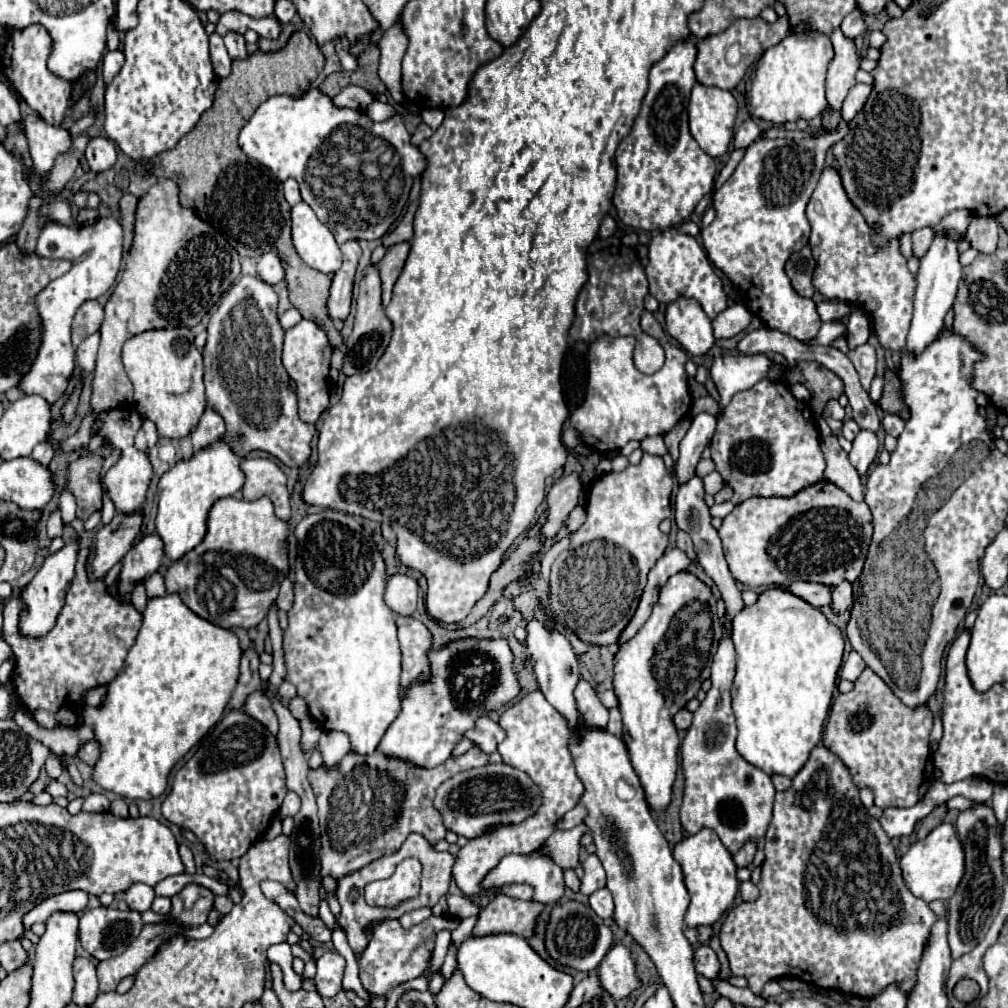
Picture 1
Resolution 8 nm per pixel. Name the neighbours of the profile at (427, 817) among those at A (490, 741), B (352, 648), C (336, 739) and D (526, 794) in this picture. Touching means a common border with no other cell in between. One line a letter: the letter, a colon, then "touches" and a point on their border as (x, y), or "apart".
A: touches (482, 749)
B: touches (363, 753)
C: touches (338, 762)
D: touches (443, 783)

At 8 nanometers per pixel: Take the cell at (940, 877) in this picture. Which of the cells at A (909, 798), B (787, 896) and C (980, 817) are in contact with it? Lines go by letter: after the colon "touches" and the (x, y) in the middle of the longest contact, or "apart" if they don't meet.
A: apart
B: touches (907, 884)
C: touches (964, 860)

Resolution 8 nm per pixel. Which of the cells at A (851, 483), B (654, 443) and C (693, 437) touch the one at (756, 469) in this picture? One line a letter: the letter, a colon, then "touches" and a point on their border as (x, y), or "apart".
A: touches (823, 456)
B: apart
C: touches (713, 433)

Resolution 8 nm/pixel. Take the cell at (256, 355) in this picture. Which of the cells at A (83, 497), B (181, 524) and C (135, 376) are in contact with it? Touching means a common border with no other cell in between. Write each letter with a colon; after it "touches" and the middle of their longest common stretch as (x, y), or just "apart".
A: apart
B: touches (233, 447)
C: touches (203, 377)

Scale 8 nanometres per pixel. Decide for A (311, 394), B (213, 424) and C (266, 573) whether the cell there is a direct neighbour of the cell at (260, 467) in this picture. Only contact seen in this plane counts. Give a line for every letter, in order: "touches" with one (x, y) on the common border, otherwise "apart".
A: apart
B: apart
C: touches (270, 501)

